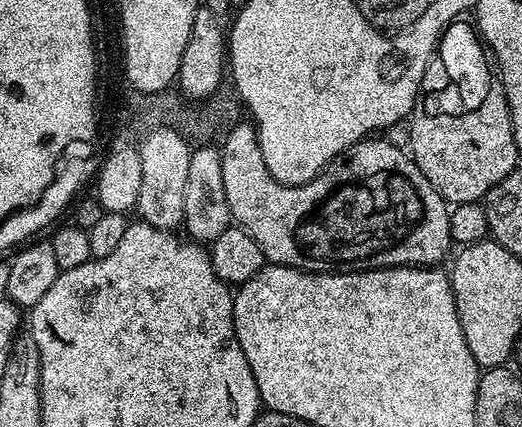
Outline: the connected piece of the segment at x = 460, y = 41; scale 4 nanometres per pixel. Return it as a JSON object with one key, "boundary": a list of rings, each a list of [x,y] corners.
{"boundary":[[[463,21],[450,22],[443,29],[439,45],[435,47],[435,56],[425,68],[418,98],[463,98],[465,106],[483,106],[483,102],[493,92],[493,84],[500,82],[478,29],[470,21]]]}

